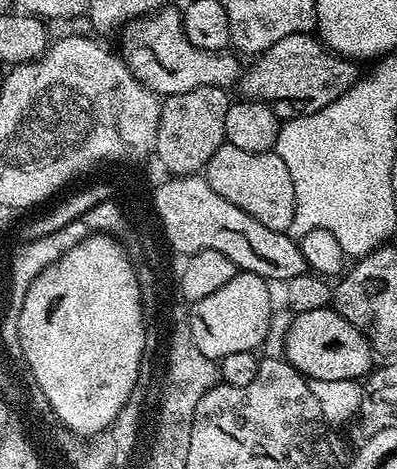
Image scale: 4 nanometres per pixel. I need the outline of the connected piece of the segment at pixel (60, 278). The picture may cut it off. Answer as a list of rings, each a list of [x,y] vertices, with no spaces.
[[[93,233],[88,237],[82,239],[77,245],[71,248],[68,252],[63,254],[56,262],[47,266],[40,273],[33,283],[27,287],[23,306],[22,317],[18,319],[18,335],[20,339],[21,356],[24,363],[26,362],[28,372],[34,377],[41,391],[43,391],[48,402],[51,403],[51,407],[54,409],[54,413],[58,417],[58,422],[65,427],[68,424],[75,425],[75,429],[81,429],[81,431],[95,431],[97,434],[106,431],[109,428],[120,413],[122,407],[124,407],[127,398],[127,391],[133,383],[133,377],[135,377],[135,367],[137,367],[137,353],[139,353],[139,347],[141,347],[141,341],[143,341],[143,331],[141,331],[141,319],[139,319],[139,301],[137,301],[137,287],[135,287],[135,279],[133,279],[133,273],[129,269],[129,265],[119,257],[119,249],[115,247],[115,237],[101,235],[102,233]]]

